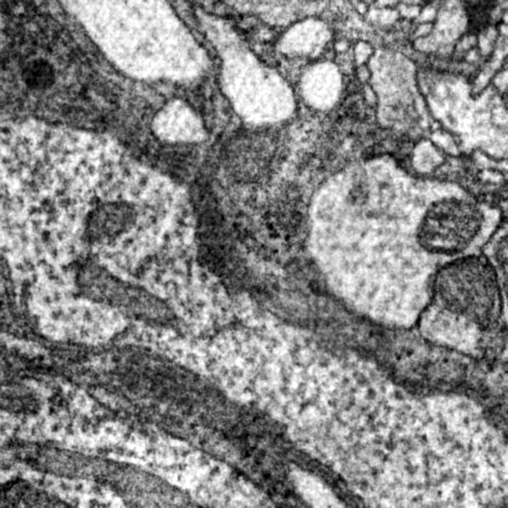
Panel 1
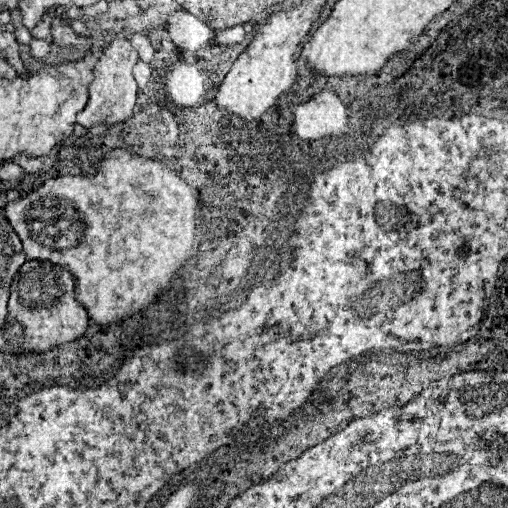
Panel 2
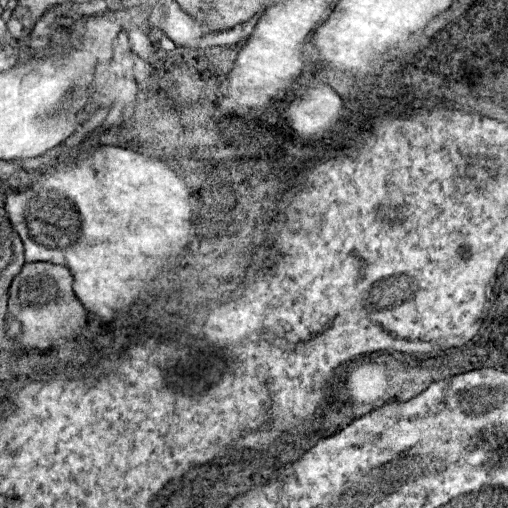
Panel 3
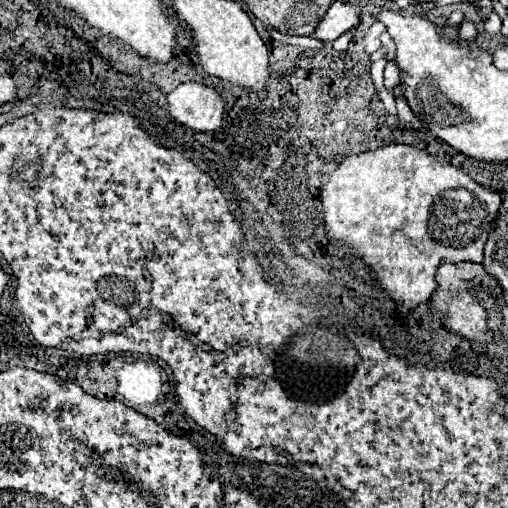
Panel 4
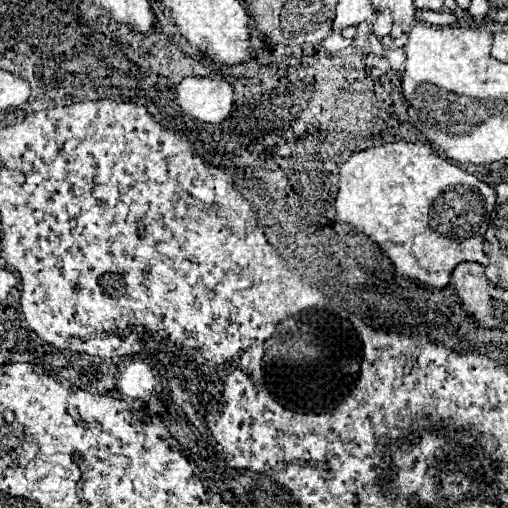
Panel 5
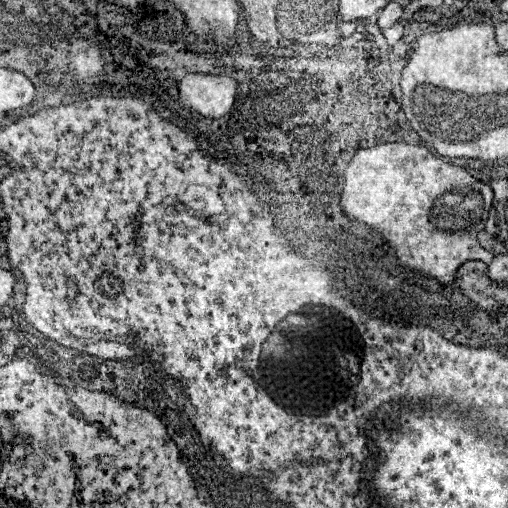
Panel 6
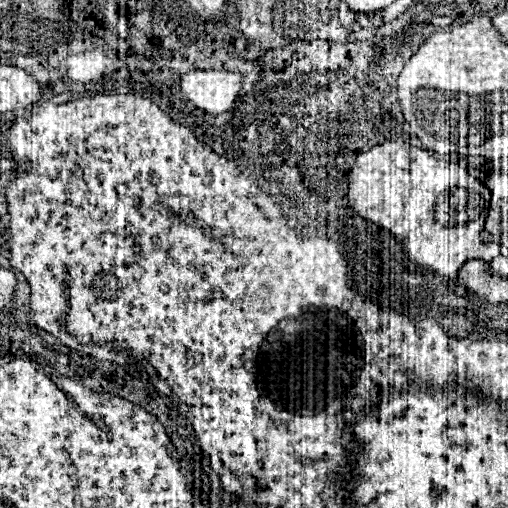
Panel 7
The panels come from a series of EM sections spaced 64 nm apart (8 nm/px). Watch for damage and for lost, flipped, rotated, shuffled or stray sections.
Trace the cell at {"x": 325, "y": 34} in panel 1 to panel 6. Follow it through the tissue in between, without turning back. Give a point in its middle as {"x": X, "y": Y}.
{"x": 359, "y": 3}

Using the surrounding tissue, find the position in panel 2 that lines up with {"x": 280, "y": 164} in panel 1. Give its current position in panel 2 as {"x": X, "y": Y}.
{"x": 227, "y": 164}

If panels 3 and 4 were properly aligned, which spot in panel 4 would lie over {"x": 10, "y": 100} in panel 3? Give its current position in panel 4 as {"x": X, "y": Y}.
{"x": 497, "y": 100}

